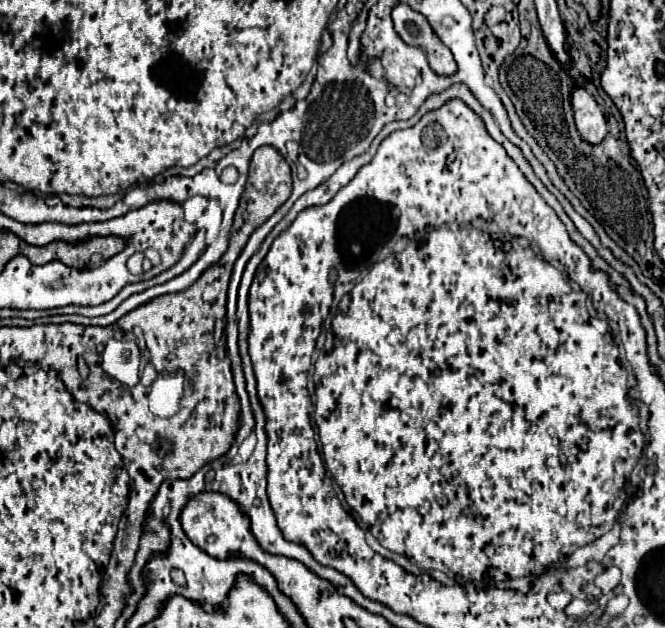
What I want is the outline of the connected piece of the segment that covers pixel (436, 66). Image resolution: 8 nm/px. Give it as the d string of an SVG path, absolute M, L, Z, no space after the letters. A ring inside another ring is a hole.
M430 27L420 31L418 37L420 37L420 41L416 41L416 43L426 51L428 63L436 75L454 75L454 71L458 71L458 65L454 63L450 49L444 47L436 37L432 37ZM422 33L424 33L424 39L422 39Z

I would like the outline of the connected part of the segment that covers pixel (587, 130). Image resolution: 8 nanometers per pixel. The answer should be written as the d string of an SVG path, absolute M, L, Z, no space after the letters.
M576 89L572 93L572 109L574 109L576 127L582 139L592 145L600 143L606 137L608 127L606 127L604 113L594 101L594 97L588 95L584 89Z

